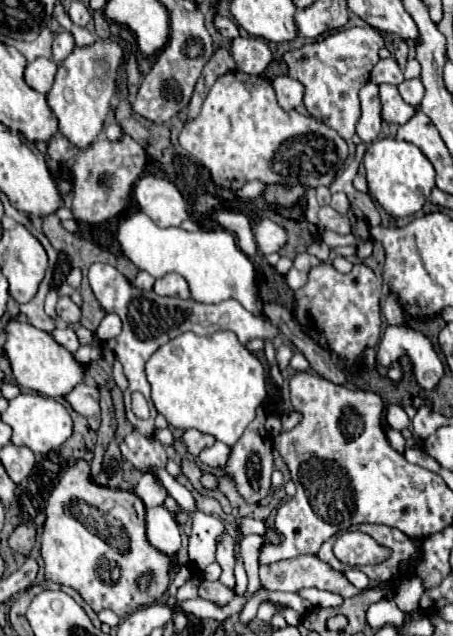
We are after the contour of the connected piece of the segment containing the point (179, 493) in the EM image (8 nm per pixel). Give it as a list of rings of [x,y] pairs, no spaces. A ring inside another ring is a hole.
[[[154,466],[152,472],[154,472],[160,480],[164,480],[164,488],[170,492],[170,496],[172,496],[184,510],[194,510],[194,498],[192,498],[192,492],[190,492],[190,490],[186,490],[182,484],[178,484],[178,482],[176,482],[164,468],[160,468],[160,466]]]

